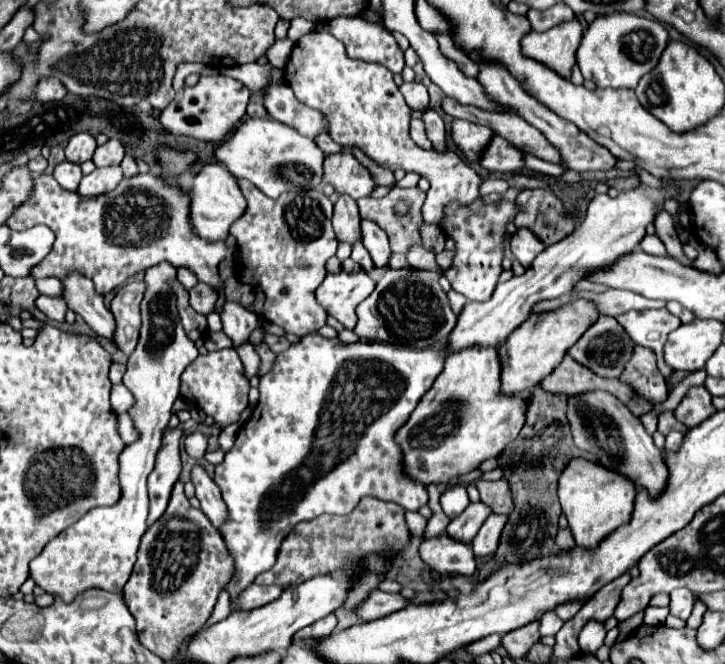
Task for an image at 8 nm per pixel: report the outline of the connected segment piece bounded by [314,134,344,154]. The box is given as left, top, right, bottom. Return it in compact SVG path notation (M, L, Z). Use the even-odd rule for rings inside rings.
M328 134L318 136L314 142L324 150L324 154L334 154L334 152L342 152L342 150L344 150L344 148L342 148L338 142L334 142Z

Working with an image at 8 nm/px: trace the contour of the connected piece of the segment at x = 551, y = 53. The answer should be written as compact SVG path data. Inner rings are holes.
M570 20L546 32L532 30L522 38L522 52L568 78L570 68L576 62L576 48L580 40L582 26L578 20Z

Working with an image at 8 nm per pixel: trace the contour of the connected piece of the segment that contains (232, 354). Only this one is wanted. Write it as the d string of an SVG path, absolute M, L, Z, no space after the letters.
M234 348L208 352L206 356L198 356L182 374L180 396L200 408L206 416L212 416L220 428L238 422L242 410L248 406L248 390L250 382L244 374L244 366Z

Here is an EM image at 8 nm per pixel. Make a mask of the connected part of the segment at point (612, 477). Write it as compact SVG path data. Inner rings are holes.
M572 458L558 478L558 498L562 504L562 512L568 518L576 544L586 548L596 546L598 540L630 520L634 496L636 486L628 476L586 458Z

